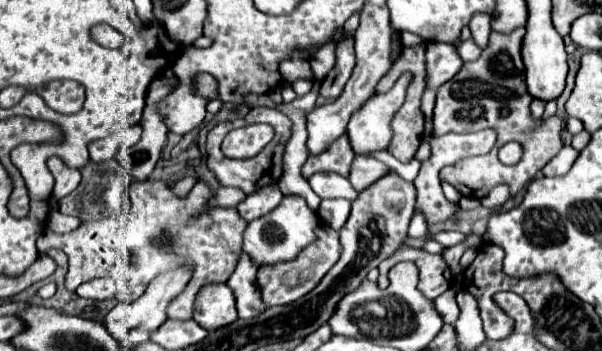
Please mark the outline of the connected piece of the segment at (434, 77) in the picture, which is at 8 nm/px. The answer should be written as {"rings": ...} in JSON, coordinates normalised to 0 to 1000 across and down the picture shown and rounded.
{"rings":[[[713,123],[709,128],[709,248],[733,248],[769,185],[752,123]]]}

